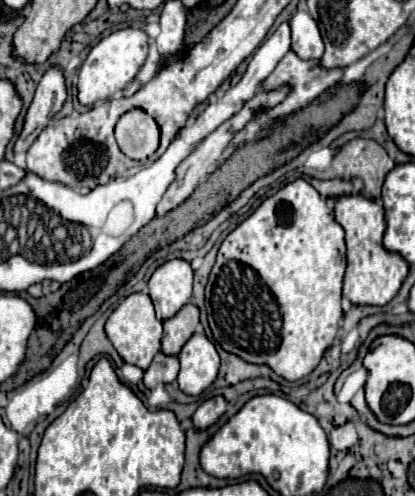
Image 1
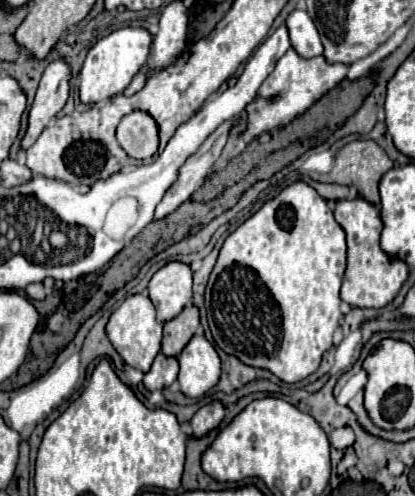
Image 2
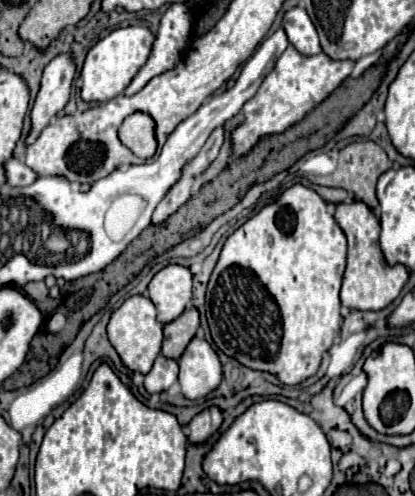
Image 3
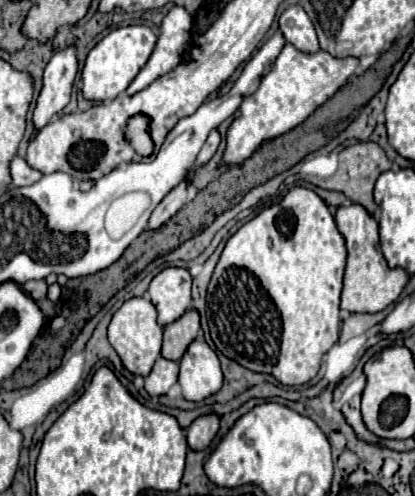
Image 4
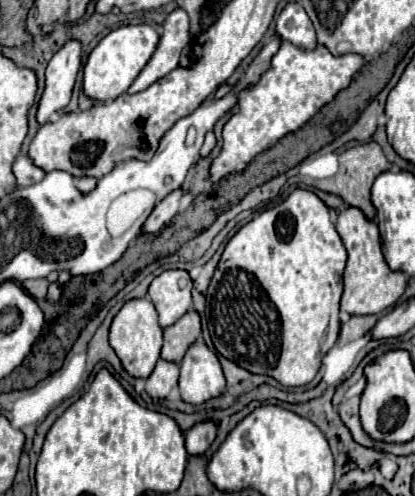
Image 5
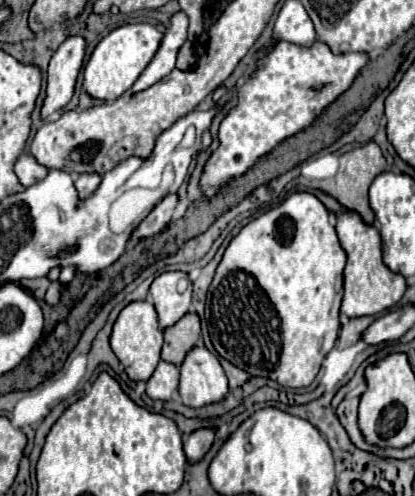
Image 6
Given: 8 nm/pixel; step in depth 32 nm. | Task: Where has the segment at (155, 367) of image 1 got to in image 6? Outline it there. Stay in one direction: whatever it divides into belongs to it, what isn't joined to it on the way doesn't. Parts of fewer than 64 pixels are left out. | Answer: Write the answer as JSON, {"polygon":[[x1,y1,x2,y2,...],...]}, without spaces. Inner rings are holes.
{"polygon":[[160,360,154,374,146,380,146,394,152,400,168,400,170,394,178,388,180,370,176,364]]}

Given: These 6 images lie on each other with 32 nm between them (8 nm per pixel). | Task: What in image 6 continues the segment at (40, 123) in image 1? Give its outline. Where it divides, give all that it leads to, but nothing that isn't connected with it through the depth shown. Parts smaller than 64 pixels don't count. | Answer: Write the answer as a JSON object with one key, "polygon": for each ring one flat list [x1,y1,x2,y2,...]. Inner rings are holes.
{"polygon":[[70,36,64,40,64,44,54,52,50,64,48,64,48,78,46,78,46,96,42,102,40,118,46,120,54,112,62,110,72,94,74,84,78,78,78,72,82,68,84,60,84,48,86,42,78,36]]}

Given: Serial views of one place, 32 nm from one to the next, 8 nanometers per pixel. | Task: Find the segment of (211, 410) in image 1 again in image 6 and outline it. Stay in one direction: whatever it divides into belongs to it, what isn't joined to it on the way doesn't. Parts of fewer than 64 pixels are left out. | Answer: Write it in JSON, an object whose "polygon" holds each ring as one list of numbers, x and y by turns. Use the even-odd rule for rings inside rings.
{"polygon":[[198,428,188,434,184,440,184,452,188,460,200,460,214,442,214,430,212,428]]}

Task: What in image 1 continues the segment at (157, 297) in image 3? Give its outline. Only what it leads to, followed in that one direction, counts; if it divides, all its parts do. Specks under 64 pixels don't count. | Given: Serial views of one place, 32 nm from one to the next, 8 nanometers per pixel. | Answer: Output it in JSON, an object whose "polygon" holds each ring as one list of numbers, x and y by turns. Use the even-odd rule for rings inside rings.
{"polygon":[[182,258,160,264,148,280,158,320,174,316,192,298,192,266]]}

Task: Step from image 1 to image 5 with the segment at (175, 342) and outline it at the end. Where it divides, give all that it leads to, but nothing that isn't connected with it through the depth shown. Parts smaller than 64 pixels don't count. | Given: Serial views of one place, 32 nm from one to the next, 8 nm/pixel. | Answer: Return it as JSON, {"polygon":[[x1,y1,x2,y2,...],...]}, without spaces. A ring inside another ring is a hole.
{"polygon":[[190,310,176,324,164,328,162,358,178,364,184,358,184,352,190,348,190,344,196,342,198,334,200,334,200,316,196,310]]}

